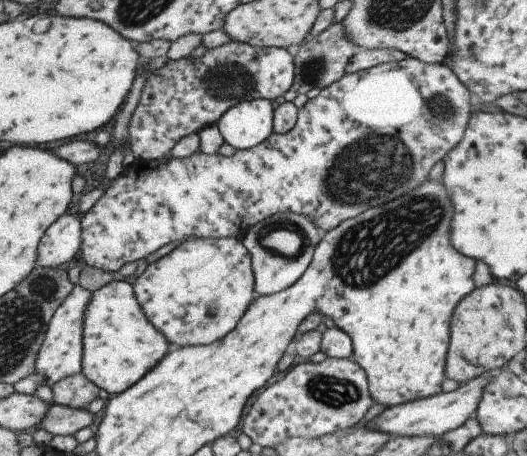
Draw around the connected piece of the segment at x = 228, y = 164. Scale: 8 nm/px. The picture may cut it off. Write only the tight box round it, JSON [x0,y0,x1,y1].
[81,57,471,273]

